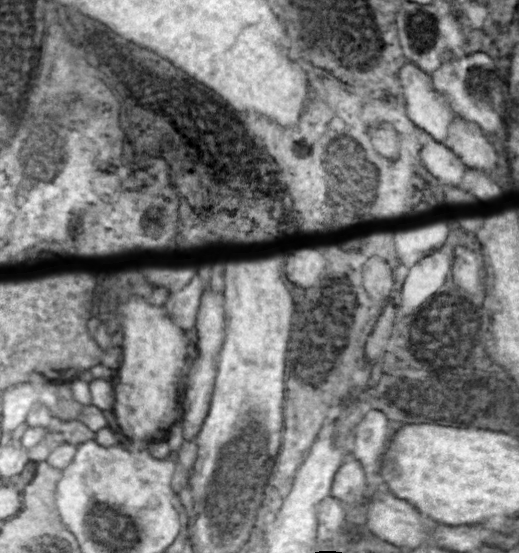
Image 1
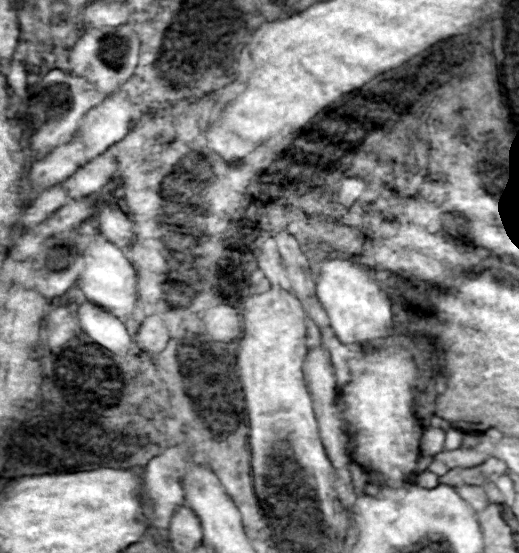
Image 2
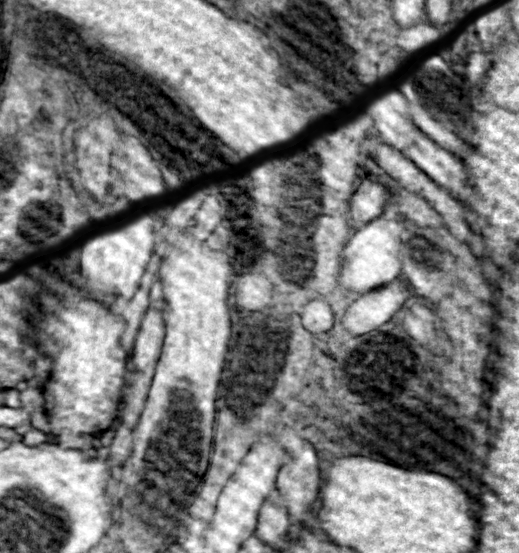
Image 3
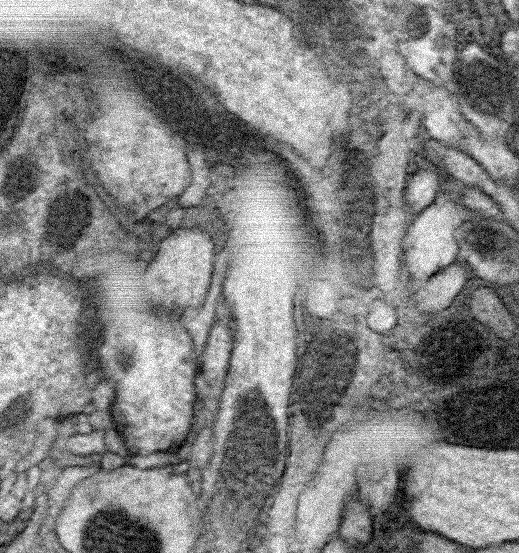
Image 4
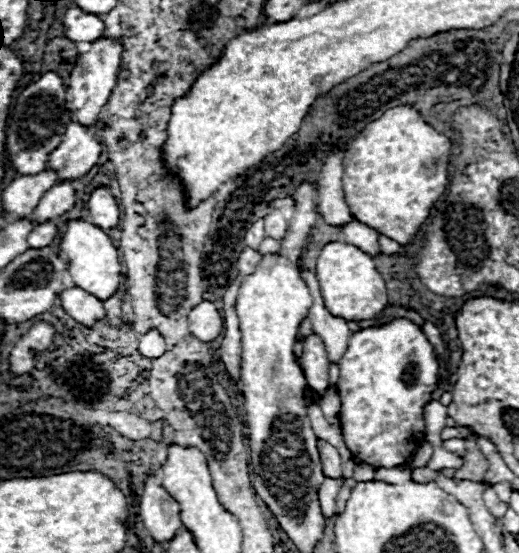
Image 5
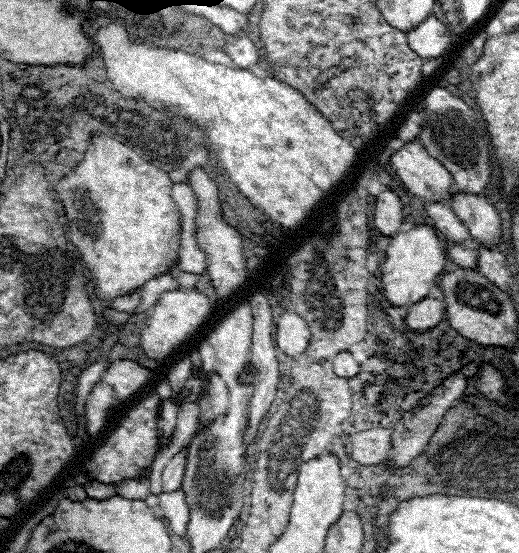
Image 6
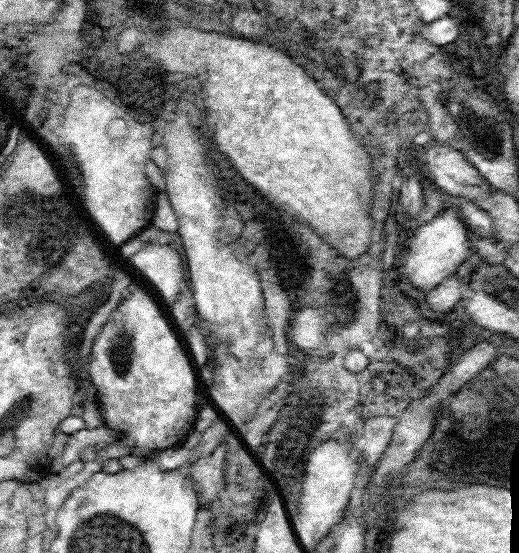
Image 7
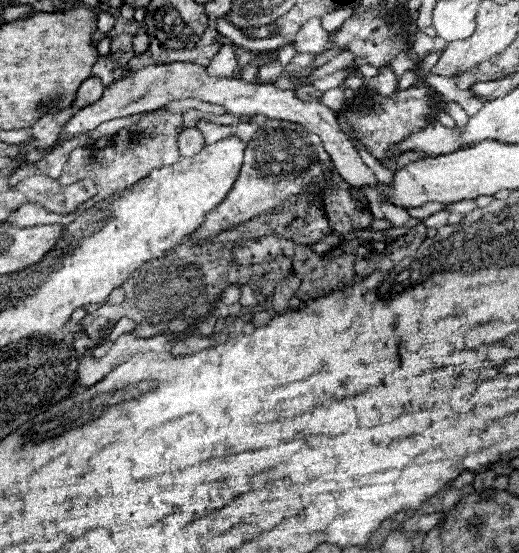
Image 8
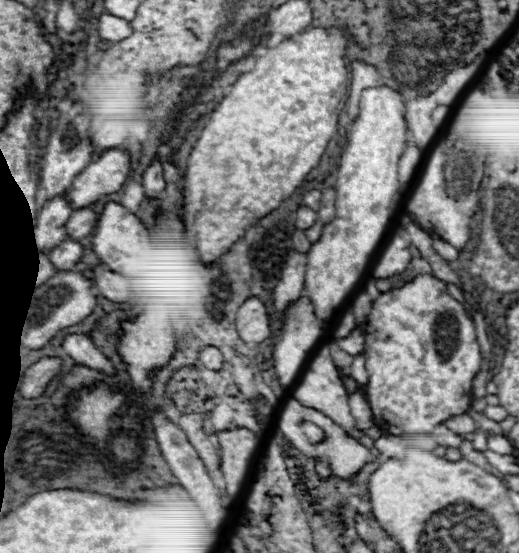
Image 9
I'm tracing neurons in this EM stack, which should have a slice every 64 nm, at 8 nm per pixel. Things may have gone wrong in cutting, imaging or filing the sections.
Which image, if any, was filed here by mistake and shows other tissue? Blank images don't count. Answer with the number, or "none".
8

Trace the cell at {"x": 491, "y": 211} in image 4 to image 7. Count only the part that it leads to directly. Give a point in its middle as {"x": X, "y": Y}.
{"x": 489, "y": 248}

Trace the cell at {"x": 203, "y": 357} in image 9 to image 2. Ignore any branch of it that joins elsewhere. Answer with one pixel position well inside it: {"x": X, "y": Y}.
{"x": 152, "y": 336}

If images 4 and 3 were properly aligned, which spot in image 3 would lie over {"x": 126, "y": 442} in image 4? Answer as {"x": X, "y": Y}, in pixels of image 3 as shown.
{"x": 52, "y": 420}

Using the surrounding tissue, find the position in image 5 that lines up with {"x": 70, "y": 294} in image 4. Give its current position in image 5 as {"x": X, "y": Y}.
{"x": 462, "y": 308}

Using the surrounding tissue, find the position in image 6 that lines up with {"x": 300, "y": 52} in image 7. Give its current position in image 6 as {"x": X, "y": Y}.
{"x": 313, "y": 91}

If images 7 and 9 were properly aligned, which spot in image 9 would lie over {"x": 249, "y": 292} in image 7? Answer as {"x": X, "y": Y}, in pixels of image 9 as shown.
{"x": 317, "y": 283}

